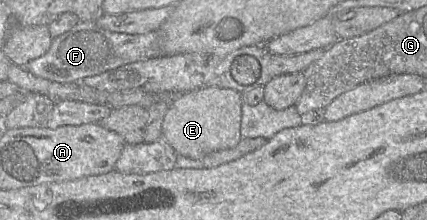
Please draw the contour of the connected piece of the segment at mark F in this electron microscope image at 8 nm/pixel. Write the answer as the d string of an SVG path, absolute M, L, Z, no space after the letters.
M81 21L71 30L53 38L48 52L30 61L25 67L37 77L60 83L73 83L131 63L159 57L162 54L156 31L130 35L103 29L95 21Z

